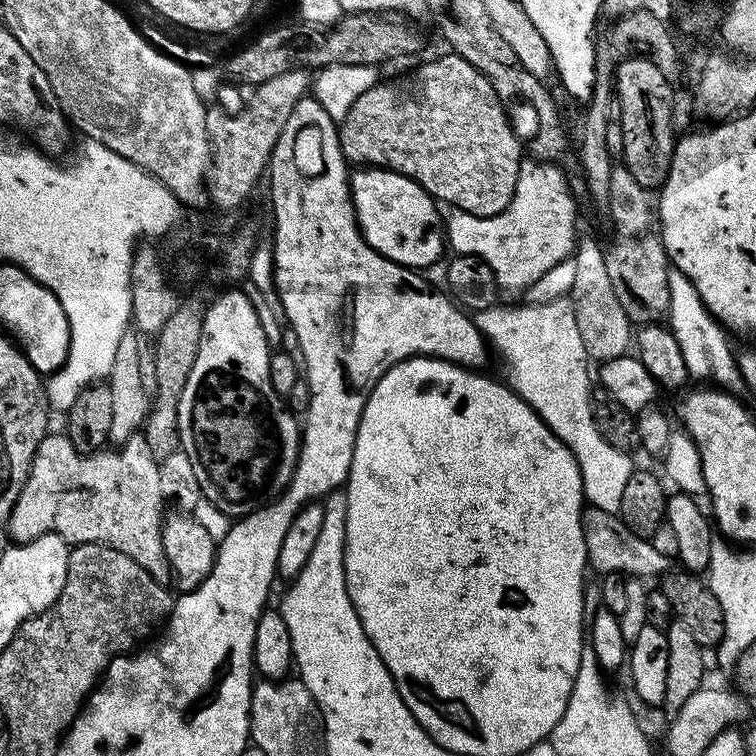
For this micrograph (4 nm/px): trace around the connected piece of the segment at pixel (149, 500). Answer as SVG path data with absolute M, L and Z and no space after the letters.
M49 434L42 438L42 442L38 442L38 450L32 459L32 470L28 473L26 482L22 486L22 490L18 494L18 502L14 502L14 510L8 519L8 534L15 543L25 544L34 538L38 538L42 534L58 534L63 540L68 541L69 545L77 544L105 544L126 554L130 558L134 558L134 562L138 562L138 566L142 566L142 570L146 570L152 577L161 582L168 582L173 579L172 567L168 565L166 558L166 550L162 550L162 525L166 515L166 501L162 494L162 478L160 477L160 460L152 453L150 446L146 442L146 438L142 434L133 434L131 438L124 441L123 444L116 446L108 446L103 450L81 450L75 448L68 441L67 435Z

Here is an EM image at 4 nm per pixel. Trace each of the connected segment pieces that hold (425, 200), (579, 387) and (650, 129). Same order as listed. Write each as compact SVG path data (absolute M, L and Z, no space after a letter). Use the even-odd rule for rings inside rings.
M361 167L350 176L356 225L378 254L413 270L425 270L446 252L446 224L431 194L388 168ZM437 208L437 209L436 209Z
M568 257L557 266L552 266L546 274L542 274L524 293L524 298L532 304L520 304L517 308L503 308L503 306L487 308L475 313L474 319L485 341L494 349L495 355L496 352L500 355L500 360L508 371L506 380L512 391L517 392L540 415L544 425L568 447L570 454L574 454L578 462L578 470L582 474L585 501L598 510L619 513L622 490L626 482L630 482L634 464L628 457L631 455L625 449L610 446L610 442L602 438L598 426L592 421L591 395L594 391L594 380L592 384L591 378L588 377L590 359L578 332L571 300L568 298L557 300L561 295L569 295L575 279L575 267L576 262L573 257Z
M629 55L614 68L614 100L618 105L618 119L622 126L622 164L634 174L634 182L649 190L663 185L672 165L674 135L672 136L673 85L643 56Z

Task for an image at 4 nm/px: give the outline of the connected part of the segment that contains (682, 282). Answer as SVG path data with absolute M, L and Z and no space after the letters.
M669 269L670 274L670 306L666 322L679 346L682 347L682 356L686 360L687 370L691 377L710 378L711 383L721 389L738 392L743 389L740 368L736 364L735 353L731 352L727 331L719 321L709 313L708 308L701 300L701 295L692 282L681 271Z

